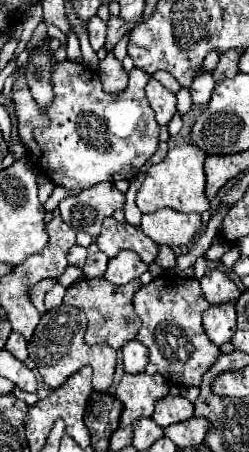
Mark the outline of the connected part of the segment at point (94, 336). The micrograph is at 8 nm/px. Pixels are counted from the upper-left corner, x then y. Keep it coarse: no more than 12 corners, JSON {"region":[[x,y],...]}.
{"region":[[81,279],[65,305],[87,315],[89,345],[121,349],[141,323],[133,311],[135,279],[115,287]]}

